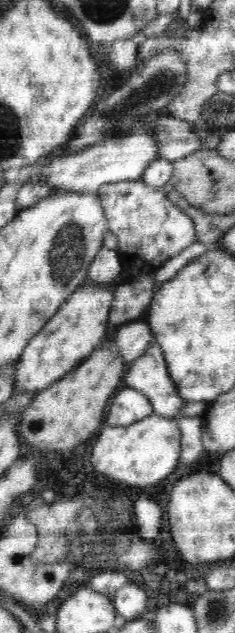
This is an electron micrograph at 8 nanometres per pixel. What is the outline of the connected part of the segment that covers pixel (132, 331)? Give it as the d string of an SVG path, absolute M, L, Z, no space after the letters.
M143 319L124 323L113 330L109 337L114 340L118 354L128 364L140 357L147 346L155 341L148 322Z

